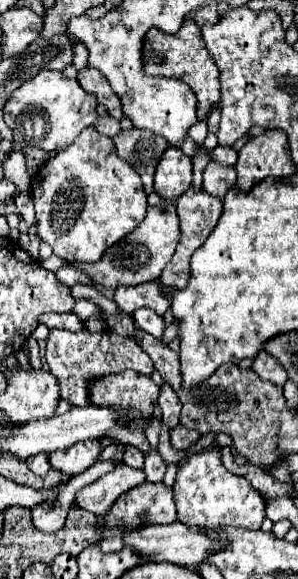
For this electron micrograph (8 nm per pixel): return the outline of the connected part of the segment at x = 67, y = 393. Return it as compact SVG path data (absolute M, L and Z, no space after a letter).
M50 330L50 338L46 344L46 362L50 364L50 372L56 376L60 386L60 398L72 406L88 406L88 390L86 380L116 374L124 370L136 370L138 374L150 376L154 372L152 360L144 352L124 352L124 336L114 336L114 332L68 332L68 330Z

